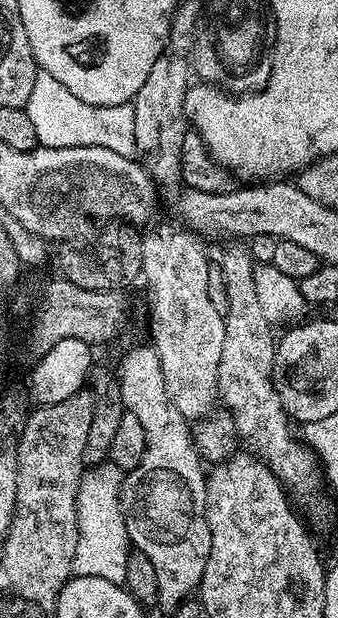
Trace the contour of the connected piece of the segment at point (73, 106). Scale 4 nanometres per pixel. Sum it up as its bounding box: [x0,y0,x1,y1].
[24,69,136,158]

